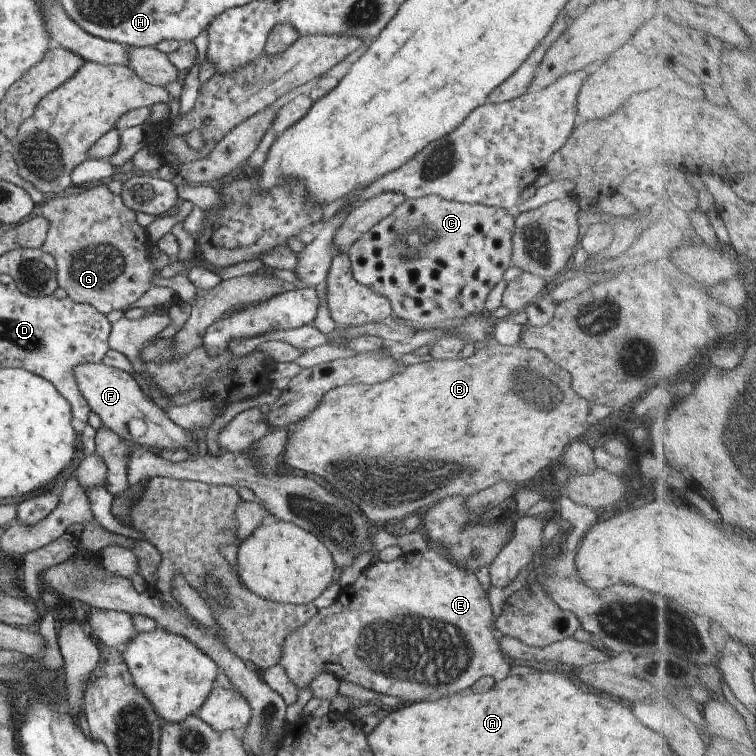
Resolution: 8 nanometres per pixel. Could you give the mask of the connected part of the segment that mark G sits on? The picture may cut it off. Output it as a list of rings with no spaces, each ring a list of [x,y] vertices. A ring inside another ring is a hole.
[[[106,185],[79,190],[77,194],[64,195],[62,198],[47,197],[40,216],[47,220],[47,232],[39,249],[53,256],[57,287],[63,289],[72,302],[89,304],[100,314],[107,315],[137,302],[152,286],[150,277],[157,270],[148,257],[150,241],[146,231],[137,224],[135,212],[127,208],[120,196],[110,192]]]

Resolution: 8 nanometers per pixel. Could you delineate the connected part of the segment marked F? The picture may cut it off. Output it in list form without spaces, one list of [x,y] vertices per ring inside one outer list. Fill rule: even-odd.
[[[87,362],[73,368],[73,378],[89,410],[101,421],[101,426],[115,432],[123,441],[159,450],[185,448],[187,452],[195,452],[199,448],[195,444],[195,438],[191,438],[187,431],[173,424],[163,410],[147,400],[139,384],[127,372],[105,366],[101,362]]]

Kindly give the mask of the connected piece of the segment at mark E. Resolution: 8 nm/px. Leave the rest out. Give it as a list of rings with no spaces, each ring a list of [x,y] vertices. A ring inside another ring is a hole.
[[[434,547],[418,548],[411,553],[399,556],[393,562],[383,563],[378,561],[377,564],[371,564],[366,567],[355,578],[353,584],[340,588],[337,597],[330,606],[321,608],[317,611],[317,614],[309,618],[309,622],[305,622],[303,626],[295,628],[295,632],[285,636],[285,642],[283,642],[283,648],[281,648],[283,652],[277,664],[285,670],[287,678],[293,682],[297,690],[301,690],[301,686],[310,684],[312,678],[317,673],[326,672],[339,680],[344,679],[367,690],[380,693],[382,698],[384,696],[397,697],[402,702],[401,704],[406,701],[407,704],[411,704],[413,702],[427,701],[430,694],[433,698],[455,694],[459,690],[463,690],[463,688],[469,688],[473,682],[477,681],[479,676],[489,676],[495,681],[508,677],[507,672],[509,672],[510,666],[506,661],[507,656],[501,654],[501,650],[499,650],[501,646],[499,646],[497,640],[499,640],[500,636],[494,628],[495,620],[491,606],[489,600],[485,598],[484,588],[481,587],[481,583],[475,578],[473,571],[465,570],[455,560],[452,560]]]

